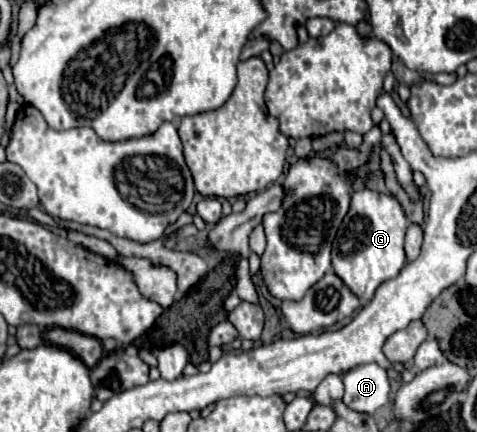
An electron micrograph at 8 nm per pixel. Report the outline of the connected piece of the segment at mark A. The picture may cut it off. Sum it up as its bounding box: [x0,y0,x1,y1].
[342,362,390,414]

